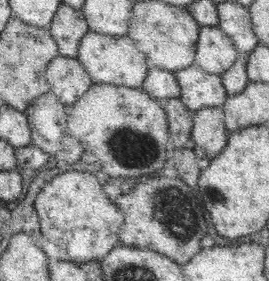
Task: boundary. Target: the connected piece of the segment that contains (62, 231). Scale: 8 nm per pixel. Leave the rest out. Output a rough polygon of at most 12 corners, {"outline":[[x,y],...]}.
{"outline":[[58,169],[34,202],[63,260],[101,261],[124,213],[92,170]]}

